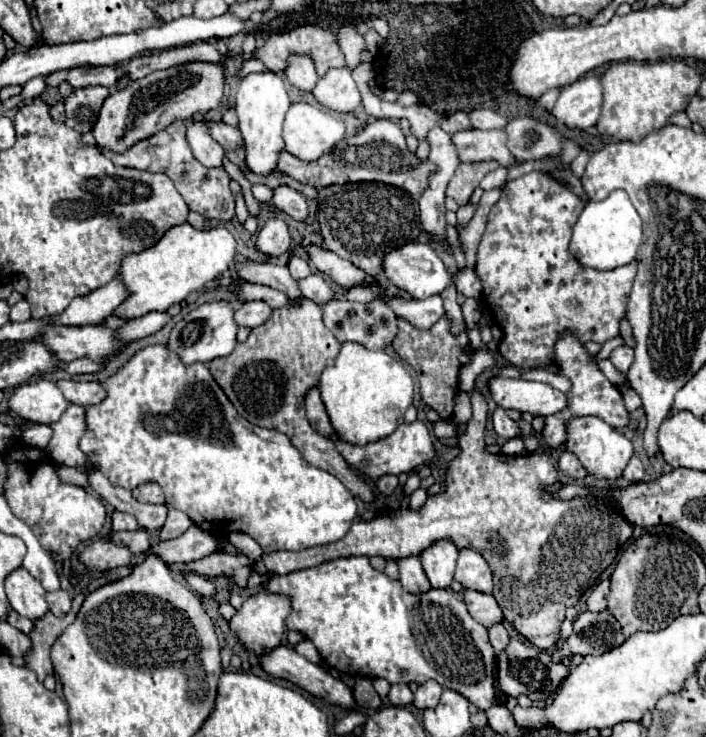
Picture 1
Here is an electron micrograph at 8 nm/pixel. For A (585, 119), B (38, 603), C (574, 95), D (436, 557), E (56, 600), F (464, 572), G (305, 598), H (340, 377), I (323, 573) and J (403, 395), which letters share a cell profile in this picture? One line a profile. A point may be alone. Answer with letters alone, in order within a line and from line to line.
A C
B
D
E
F
G I
H J

